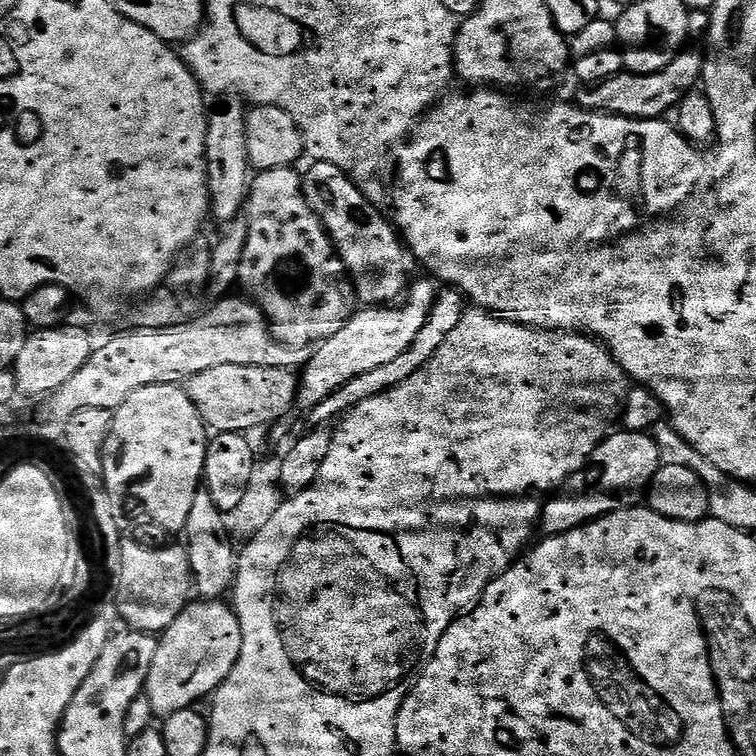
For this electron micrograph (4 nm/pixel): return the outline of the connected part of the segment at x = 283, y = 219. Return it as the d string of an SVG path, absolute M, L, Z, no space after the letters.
M295 167L274 168L251 177L246 201L248 233L239 279L264 311L273 336L288 346L323 340L354 311L352 281L323 222L306 202L302 176L296 171Z

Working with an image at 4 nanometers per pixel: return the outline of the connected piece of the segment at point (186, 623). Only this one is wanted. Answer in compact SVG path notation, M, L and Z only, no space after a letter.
M197 599L189 603L188 607L182 610L182 614L178 614L178 618L174 618L174 622L159 637L154 662L150 666L150 674L144 684L143 695L150 698L150 706L157 717L163 718L178 710L186 710L203 695L215 693L222 681L230 674L230 670L234 670L234 662L238 662L238 654L242 654L242 626L231 603L223 599Z

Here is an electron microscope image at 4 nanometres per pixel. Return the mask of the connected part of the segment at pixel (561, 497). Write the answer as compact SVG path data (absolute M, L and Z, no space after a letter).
M613 431L605 436L604 440L594 450L590 463L581 472L575 472L568 481L551 497L549 504L543 505L539 527L544 536L561 536L578 526L597 520L599 516L605 516L611 512L617 512L623 508L635 508L645 499L646 493L651 489L652 481L656 479L657 472L662 467L659 446L652 434L646 432Z

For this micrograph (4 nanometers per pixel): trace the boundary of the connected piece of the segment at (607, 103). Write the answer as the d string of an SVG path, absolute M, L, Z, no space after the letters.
M681 50L679 52L676 53L676 56L674 59L671 60L670 63L668 63L668 65L666 65L661 72L655 72L654 74L638 74L637 72L630 72L627 70L621 70L607 78L601 79L599 82L593 83L591 86L588 87L592 87L593 88L588 88L585 90L585 92L580 92L577 94L576 97L574 97L575 103L577 105L579 105L579 107L582 108L587 108L589 110L595 110L597 112L610 112L612 113L612 115L614 116L638 116L641 117L643 119L646 120L655 120L657 118L663 117L665 114L668 113L664 113L664 112L668 112L671 113L673 111L673 109L675 109L677 107L677 105L679 105L680 103L680 99L683 98L683 96L690 92L693 91L693 89L695 89L697 87L696 84L699 82L700 80L700 75L703 74L704 72L704 60L702 57L699 56L698 53L696 52L688 52L689 50Z

